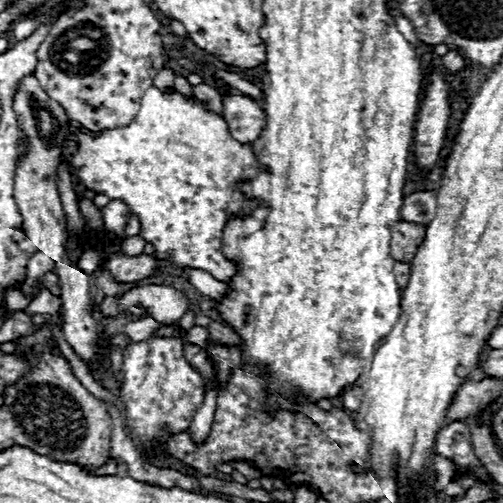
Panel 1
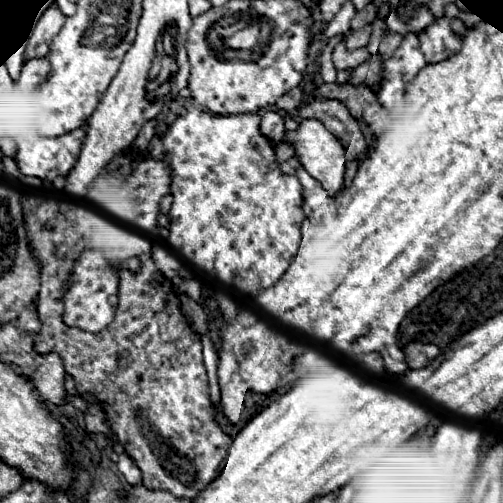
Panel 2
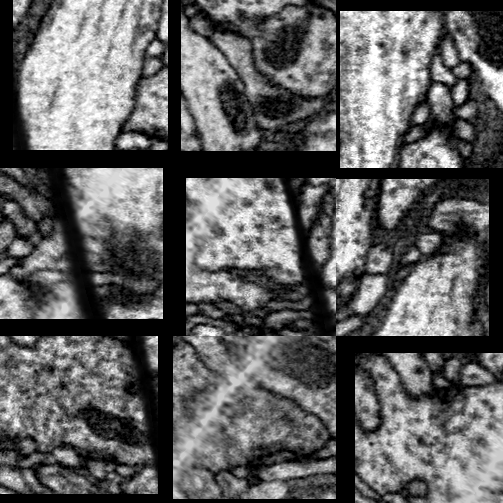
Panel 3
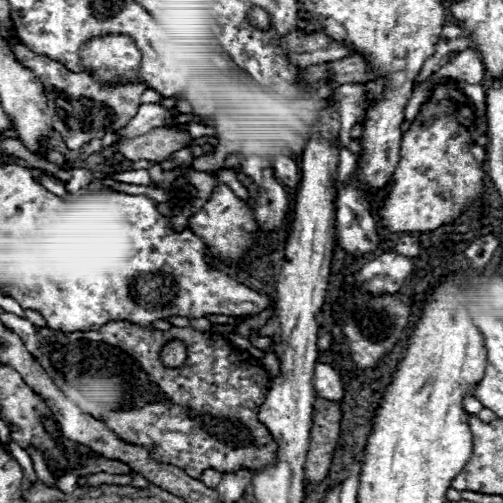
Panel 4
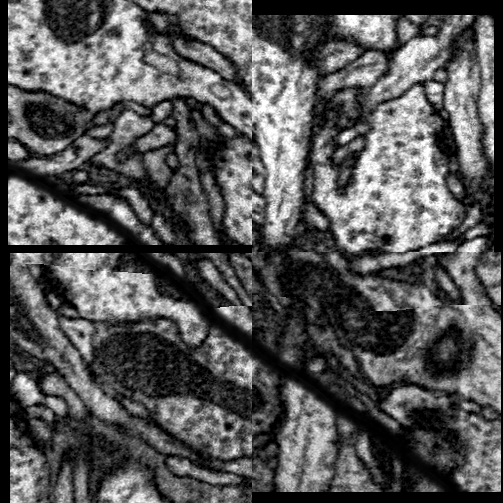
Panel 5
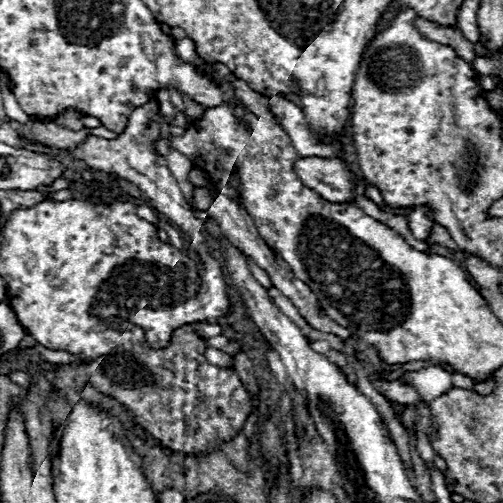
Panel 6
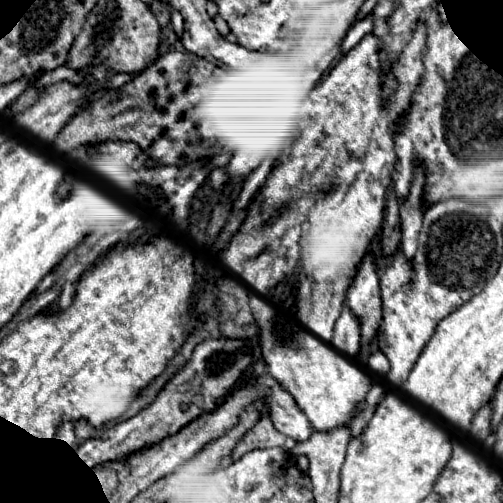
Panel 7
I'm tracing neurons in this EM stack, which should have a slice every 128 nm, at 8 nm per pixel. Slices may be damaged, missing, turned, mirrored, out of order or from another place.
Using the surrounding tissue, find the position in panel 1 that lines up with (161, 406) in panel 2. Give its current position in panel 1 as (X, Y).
(290, 436)

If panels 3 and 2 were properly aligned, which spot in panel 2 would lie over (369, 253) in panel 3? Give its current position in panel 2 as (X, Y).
(362, 350)

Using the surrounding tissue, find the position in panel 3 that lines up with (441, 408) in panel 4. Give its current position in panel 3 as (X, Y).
(107, 50)

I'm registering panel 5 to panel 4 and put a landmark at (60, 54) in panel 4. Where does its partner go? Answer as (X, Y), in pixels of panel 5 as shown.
(33, 68)

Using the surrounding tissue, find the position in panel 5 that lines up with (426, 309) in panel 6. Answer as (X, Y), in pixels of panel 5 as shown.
(425, 325)

